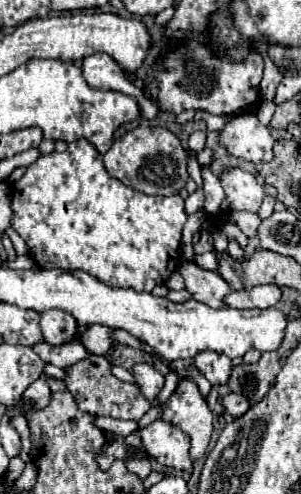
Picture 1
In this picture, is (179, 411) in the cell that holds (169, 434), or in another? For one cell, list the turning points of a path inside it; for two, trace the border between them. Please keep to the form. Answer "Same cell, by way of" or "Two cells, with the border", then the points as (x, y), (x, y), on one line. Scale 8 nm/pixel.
Two cells, with the border (161, 418), (180, 427), (181, 431), (184, 431), (189, 436), (189, 457), (192, 462)

